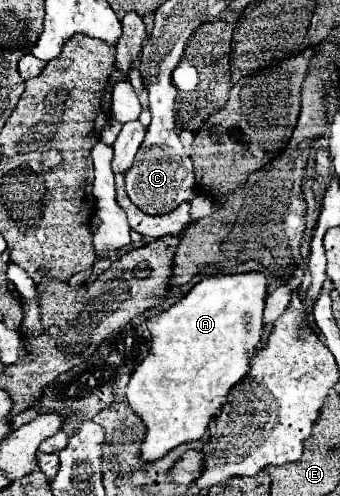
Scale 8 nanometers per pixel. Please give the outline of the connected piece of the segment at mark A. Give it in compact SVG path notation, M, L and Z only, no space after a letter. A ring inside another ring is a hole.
M244 273L244 275L216 275L200 281L180 303L164 313L146 321L150 325L150 355L138 365L128 387L126 401L130 409L146 425L146 435L140 445L140 459L152 463L162 459L168 451L184 443L194 443L202 439L208 423L218 415L220 407L226 403L228 391L240 381L250 367L250 359L260 349L262 339L262 311L266 301L266 277L264 273Z

